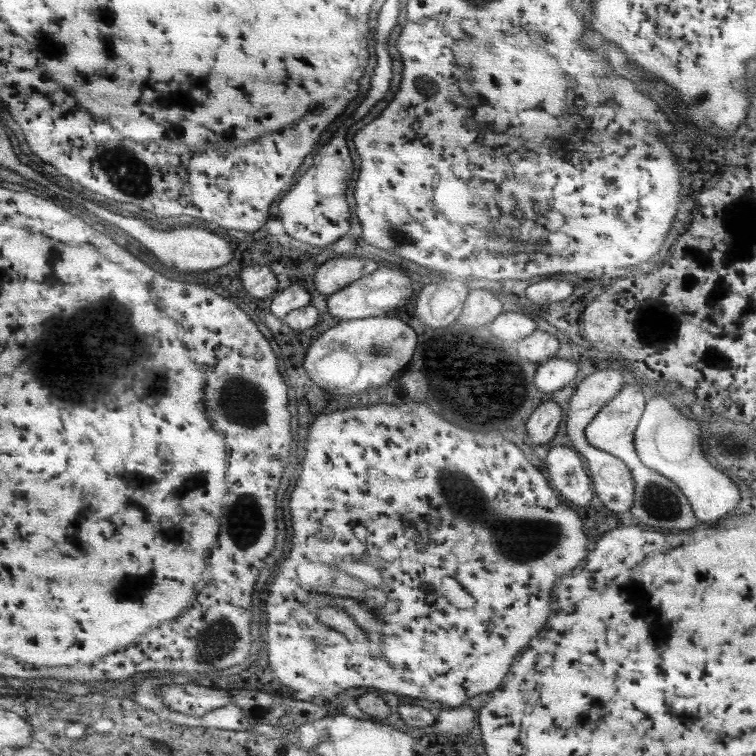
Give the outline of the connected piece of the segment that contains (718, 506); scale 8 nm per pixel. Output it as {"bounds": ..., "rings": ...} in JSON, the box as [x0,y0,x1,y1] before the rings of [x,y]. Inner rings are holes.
{"bounds":[633,398,739,522],"rings":[[[651,398],[636,424],[633,436],[635,453],[643,466],[668,478],[683,493],[699,522],[713,522],[729,514],[739,502],[737,486],[709,462],[705,462],[699,444],[699,428],[693,420],[683,418],[665,398]]]}

